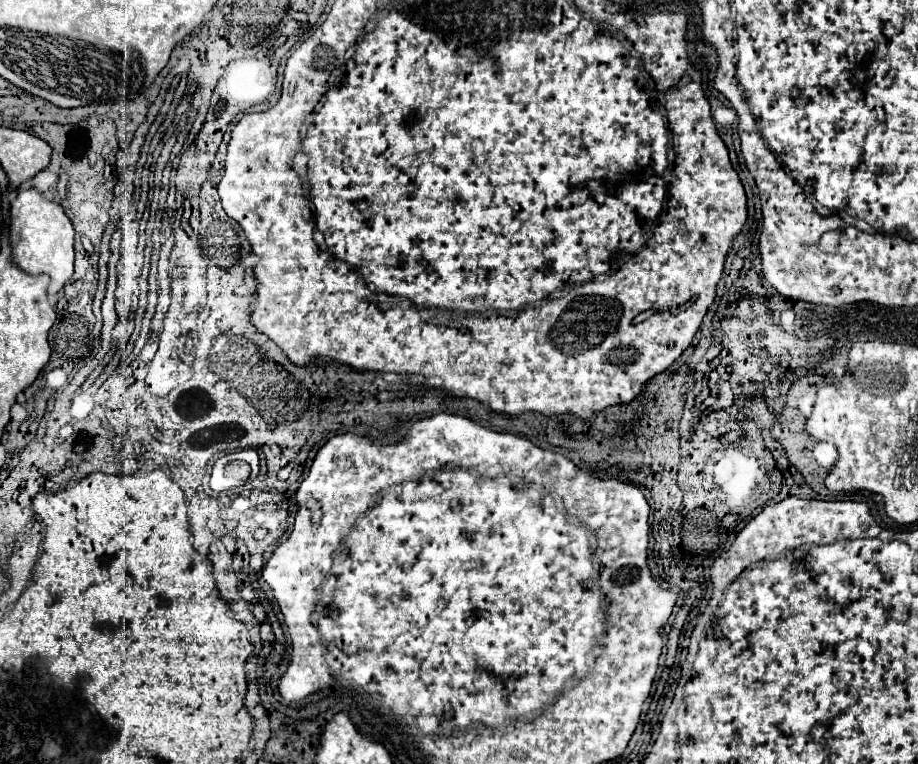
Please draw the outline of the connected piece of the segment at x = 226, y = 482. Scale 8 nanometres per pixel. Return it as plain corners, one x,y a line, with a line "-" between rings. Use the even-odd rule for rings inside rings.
254,448
238,450
218,458
210,474
210,488
214,492
222,492
246,484
258,474
258,462
258,452

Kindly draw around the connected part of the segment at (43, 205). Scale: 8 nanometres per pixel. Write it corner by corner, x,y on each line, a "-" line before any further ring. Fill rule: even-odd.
20,188
10,202
10,246
12,262
26,274
48,274
48,296
56,296
58,290
72,278
74,272
74,228
62,206
46,200
34,188

